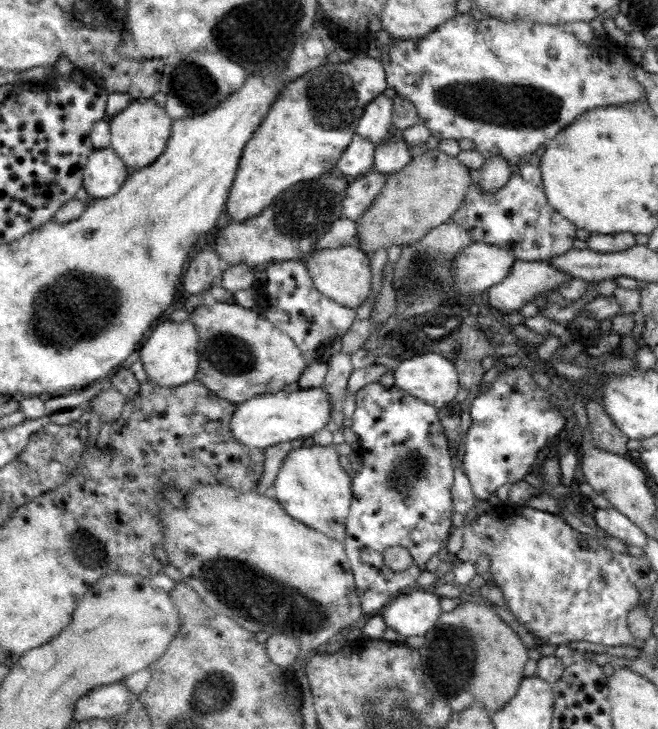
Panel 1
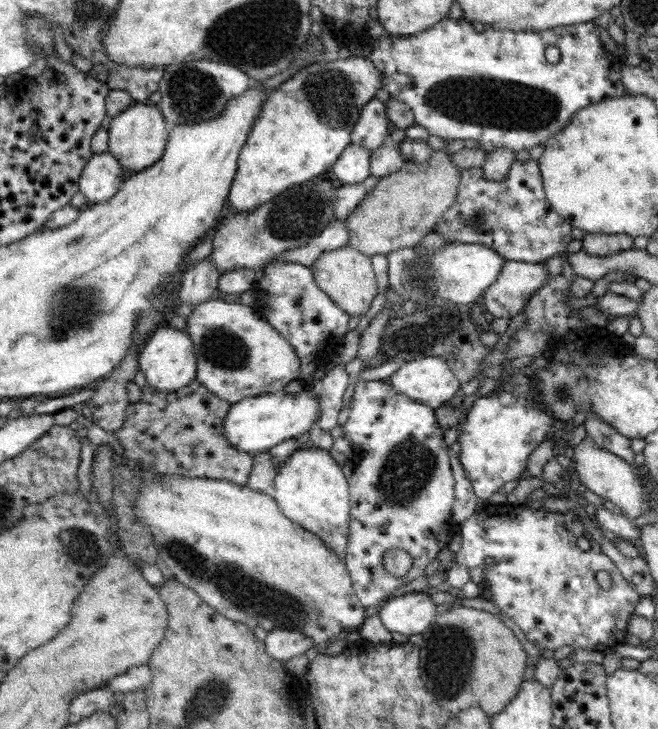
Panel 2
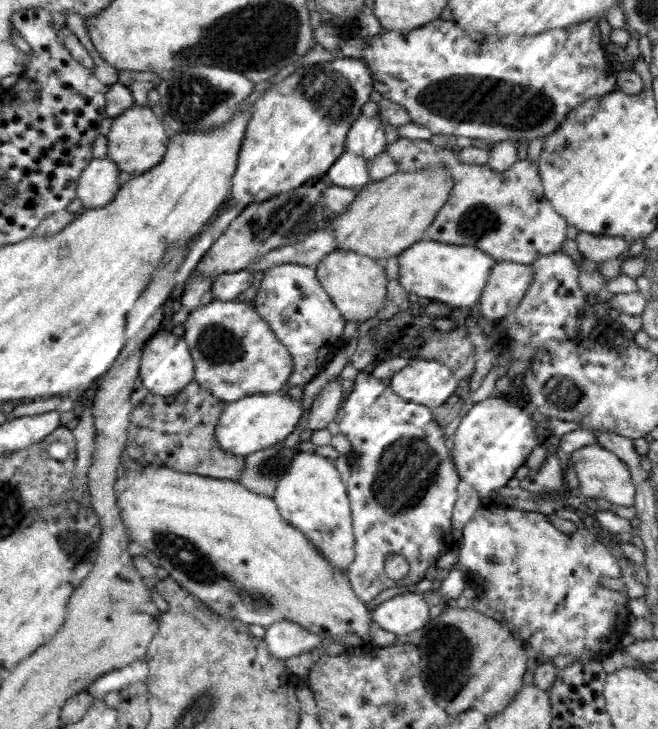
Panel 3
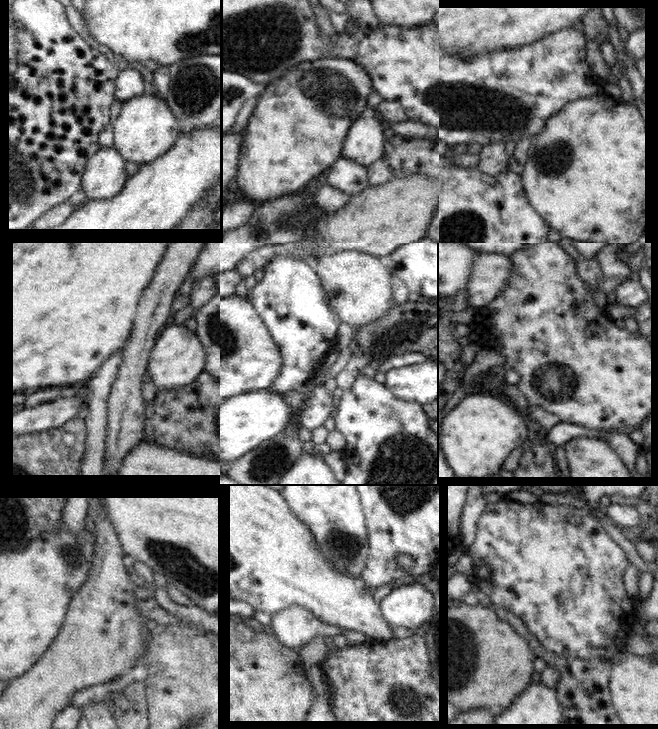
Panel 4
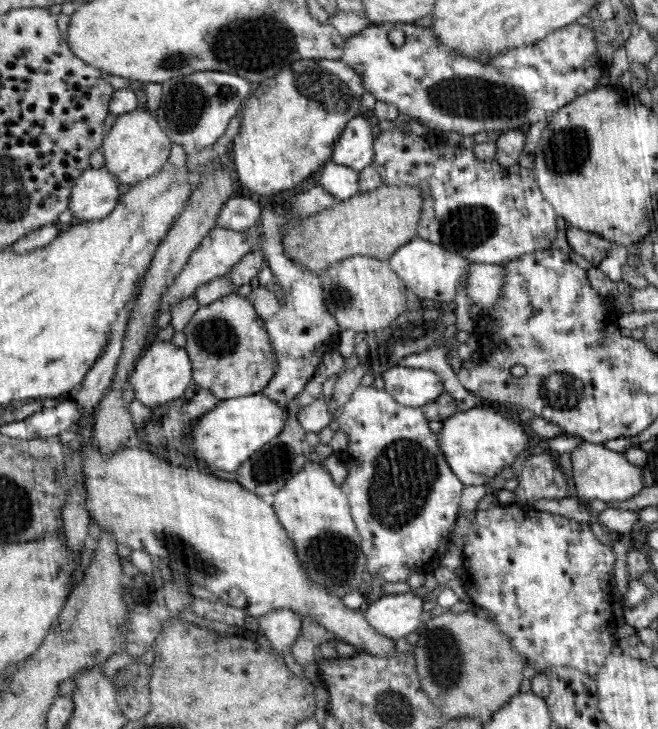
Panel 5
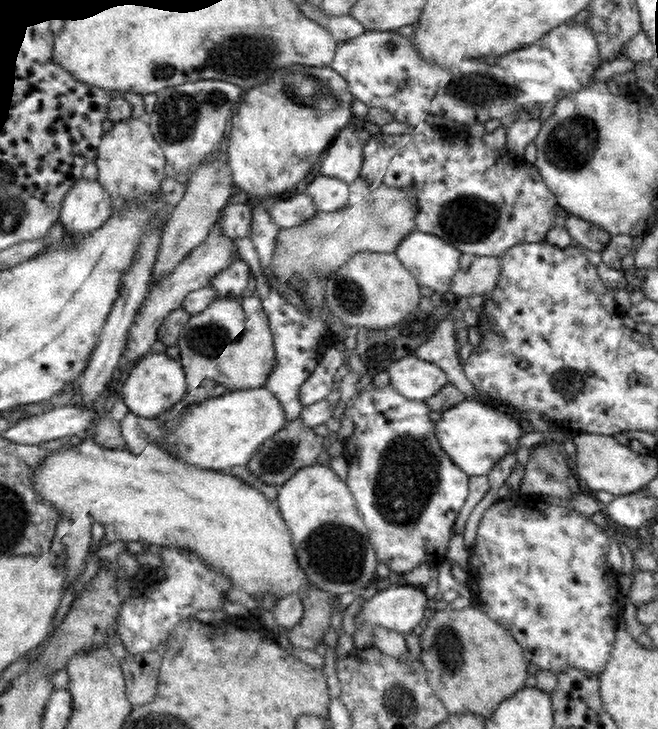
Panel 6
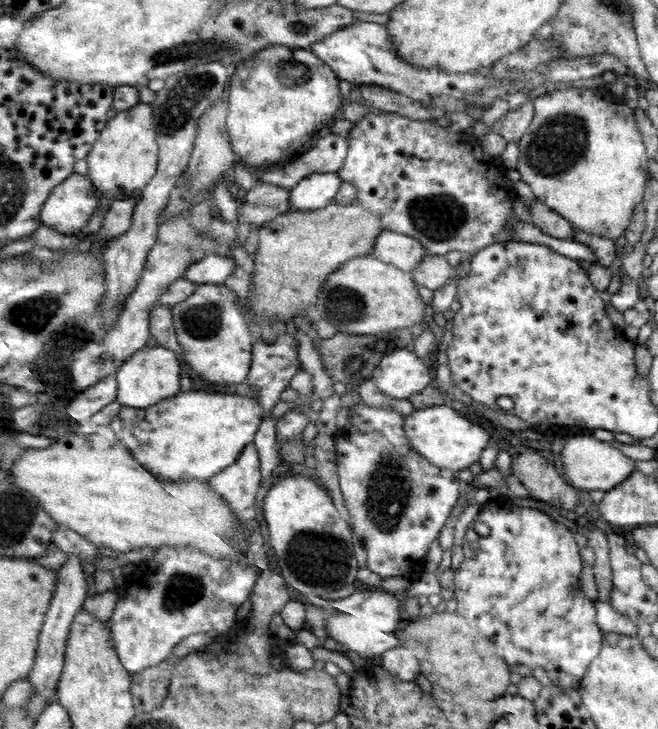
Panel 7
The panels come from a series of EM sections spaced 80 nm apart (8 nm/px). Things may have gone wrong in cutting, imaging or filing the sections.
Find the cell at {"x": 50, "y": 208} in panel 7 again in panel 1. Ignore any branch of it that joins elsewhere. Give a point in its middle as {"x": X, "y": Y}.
{"x": 107, "y": 172}

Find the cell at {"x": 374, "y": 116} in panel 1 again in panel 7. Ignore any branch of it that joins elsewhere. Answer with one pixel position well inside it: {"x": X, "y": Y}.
{"x": 328, "y": 157}

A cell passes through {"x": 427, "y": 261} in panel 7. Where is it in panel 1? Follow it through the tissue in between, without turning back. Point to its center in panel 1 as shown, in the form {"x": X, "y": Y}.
{"x": 526, "y": 278}

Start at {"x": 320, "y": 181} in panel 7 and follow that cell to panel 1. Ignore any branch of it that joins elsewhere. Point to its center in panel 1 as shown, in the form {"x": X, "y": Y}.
{"x": 355, "y": 163}

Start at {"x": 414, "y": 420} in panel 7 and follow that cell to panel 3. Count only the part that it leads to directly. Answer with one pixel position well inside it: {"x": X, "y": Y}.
{"x": 491, "y": 442}

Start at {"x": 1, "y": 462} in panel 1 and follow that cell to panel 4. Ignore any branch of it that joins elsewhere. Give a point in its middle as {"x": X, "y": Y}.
{"x": 57, "y": 413}

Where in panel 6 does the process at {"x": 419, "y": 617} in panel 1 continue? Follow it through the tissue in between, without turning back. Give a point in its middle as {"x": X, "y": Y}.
{"x": 400, "y": 610}

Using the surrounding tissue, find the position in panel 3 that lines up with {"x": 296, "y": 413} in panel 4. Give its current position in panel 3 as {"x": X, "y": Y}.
{"x": 299, "y": 416}

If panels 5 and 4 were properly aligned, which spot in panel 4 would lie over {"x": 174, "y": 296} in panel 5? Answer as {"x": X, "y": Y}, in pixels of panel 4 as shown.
{"x": 186, "y": 284}

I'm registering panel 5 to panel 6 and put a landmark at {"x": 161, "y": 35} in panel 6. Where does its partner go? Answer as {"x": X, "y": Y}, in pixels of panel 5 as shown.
{"x": 167, "y": 28}

